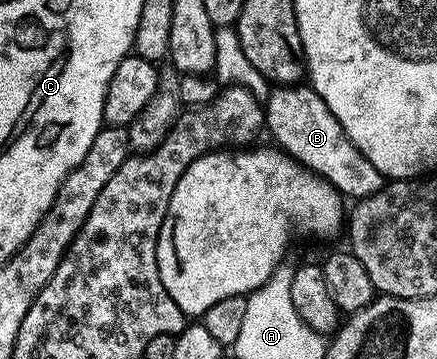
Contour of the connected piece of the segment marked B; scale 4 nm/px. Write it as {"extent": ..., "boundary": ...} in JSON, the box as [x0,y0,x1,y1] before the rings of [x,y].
{"extent":[263,83,386,197],"boundary":[[[300,83],[274,87],[263,100],[263,107],[265,128],[273,135],[272,143],[280,151],[292,156],[302,167],[322,176],[342,197],[370,196],[385,187],[386,177],[375,170],[367,158],[363,158],[355,142],[351,142],[343,126],[339,126],[335,114],[327,110],[327,102],[319,98],[312,86]]]}

